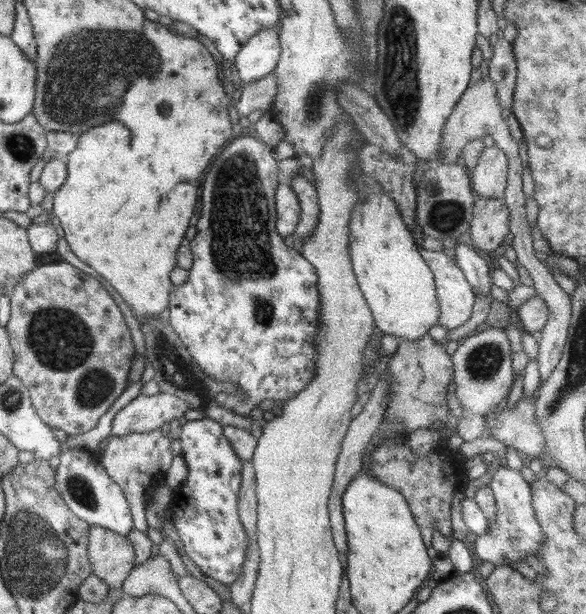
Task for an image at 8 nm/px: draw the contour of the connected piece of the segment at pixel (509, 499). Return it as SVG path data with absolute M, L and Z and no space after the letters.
M499 467L493 475L490 488L496 501L496 519L488 524L489 530L486 535L477 536L474 552L484 562L491 562L496 567L498 565L511 567L511 562L518 562L522 558L522 561L526 561L531 554L538 557L545 539L545 532L542 532L542 527L538 525L538 519L532 507L531 485L522 477L519 470Z

